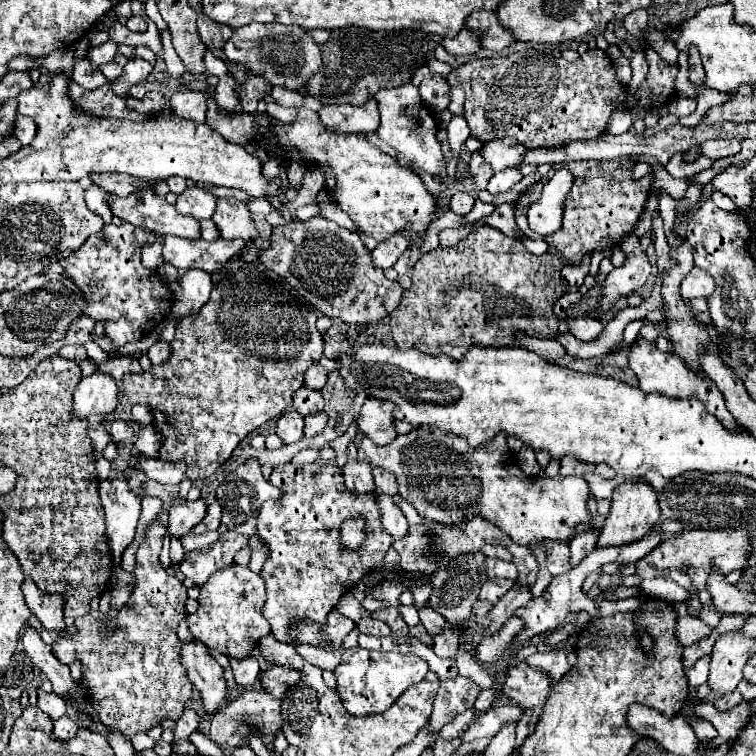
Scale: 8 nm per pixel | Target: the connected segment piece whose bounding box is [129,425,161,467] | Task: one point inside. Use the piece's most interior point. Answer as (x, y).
(148, 443)

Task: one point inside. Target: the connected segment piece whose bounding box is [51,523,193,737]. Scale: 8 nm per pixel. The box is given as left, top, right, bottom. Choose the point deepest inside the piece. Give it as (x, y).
(133, 673)

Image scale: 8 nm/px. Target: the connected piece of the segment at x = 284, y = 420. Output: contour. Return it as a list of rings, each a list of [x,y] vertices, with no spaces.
[[[287,411],[277,419],[277,431],[275,431],[283,443],[295,443],[303,437],[303,417],[297,411]]]

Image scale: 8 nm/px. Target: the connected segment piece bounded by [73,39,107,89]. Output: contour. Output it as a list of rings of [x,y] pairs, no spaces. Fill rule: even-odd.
[[[81,39],[75,47],[75,67],[73,67],[73,79],[85,87],[85,89],[95,89],[95,87],[101,87],[103,83],[107,83],[105,75],[95,69],[89,61],[87,61],[87,49],[89,49],[89,39]]]

